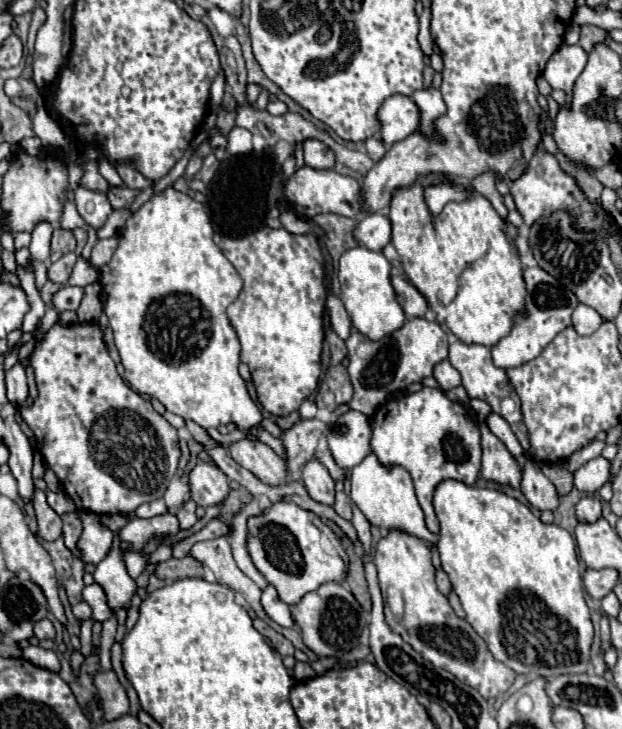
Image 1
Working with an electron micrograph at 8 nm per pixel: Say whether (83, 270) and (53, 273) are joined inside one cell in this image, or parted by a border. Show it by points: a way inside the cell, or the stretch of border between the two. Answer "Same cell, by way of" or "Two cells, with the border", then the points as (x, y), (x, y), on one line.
Two cells, with the border (67, 285), (67, 281), (69, 280), (74, 264), (76, 263), (77, 256)

